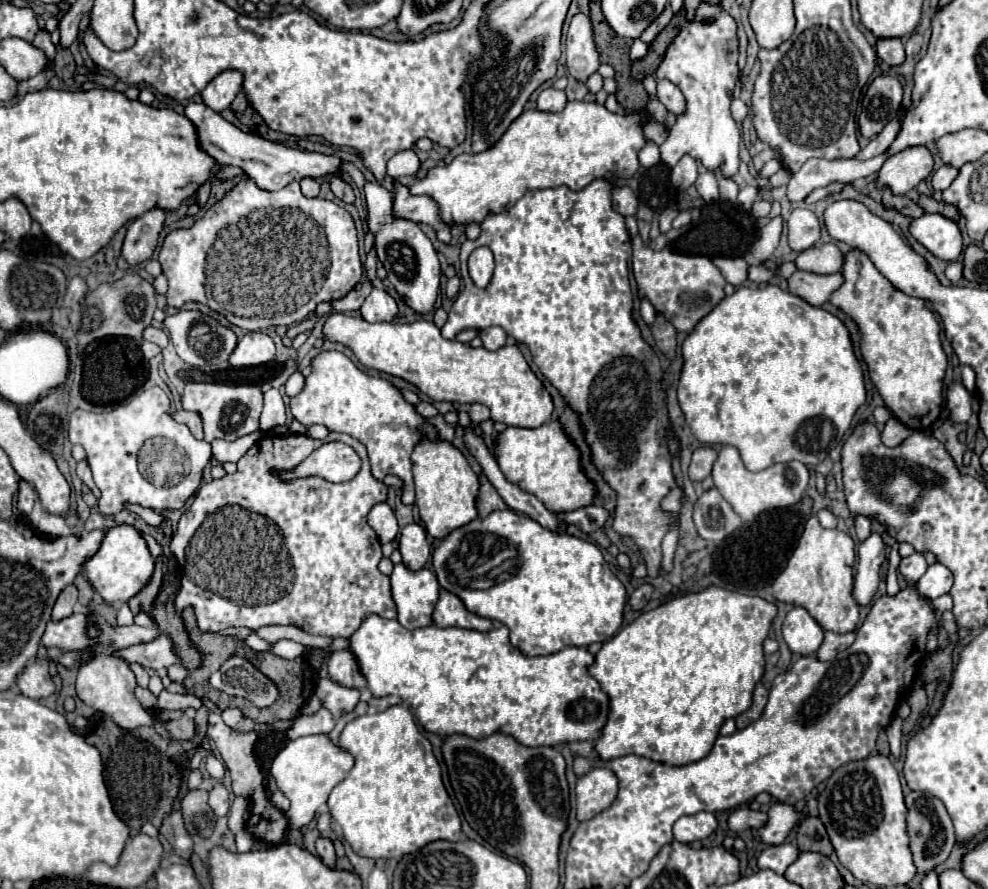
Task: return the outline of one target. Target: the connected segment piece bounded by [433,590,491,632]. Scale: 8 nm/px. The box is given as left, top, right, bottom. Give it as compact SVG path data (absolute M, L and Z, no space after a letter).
M441 590L439 602L435 606L433 620L441 628L457 626L457 628L473 628L473 630L481 630L481 632L491 630L491 620L479 618L473 612L469 612L463 606L463 602L455 594L451 594L447 590Z

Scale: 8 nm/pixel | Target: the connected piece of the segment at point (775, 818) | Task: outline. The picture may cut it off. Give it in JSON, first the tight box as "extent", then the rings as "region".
{"extent":[759,802,799,844],"region":[[[775,802],[769,810],[769,822],[759,830],[759,836],[765,844],[783,844],[789,830],[799,820],[799,814],[789,804]]]}

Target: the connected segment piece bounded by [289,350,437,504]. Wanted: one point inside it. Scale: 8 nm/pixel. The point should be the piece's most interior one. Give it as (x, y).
(337, 394)

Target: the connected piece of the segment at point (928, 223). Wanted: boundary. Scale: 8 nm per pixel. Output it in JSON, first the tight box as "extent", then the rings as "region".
{"extent":[909,214,961,262],"region":[[[923,214],[909,224],[909,232],[939,260],[953,262],[961,254],[961,232],[953,220],[941,214]]]}

